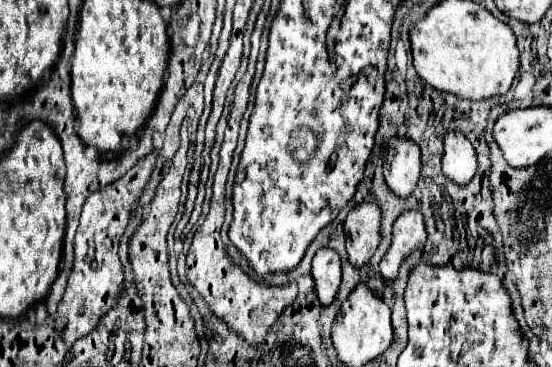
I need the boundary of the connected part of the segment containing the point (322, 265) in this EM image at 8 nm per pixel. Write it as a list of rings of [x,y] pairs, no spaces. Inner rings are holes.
[[[322,247],[316,251],[314,259],[312,259],[312,277],[316,283],[316,293],[322,305],[332,303],[338,287],[340,287],[340,279],[342,279],[342,271],[340,271],[340,255],[330,249],[330,247]]]

